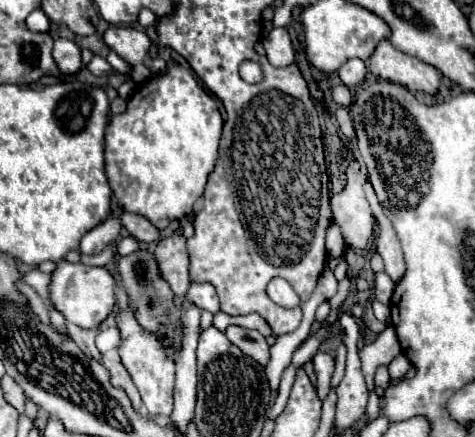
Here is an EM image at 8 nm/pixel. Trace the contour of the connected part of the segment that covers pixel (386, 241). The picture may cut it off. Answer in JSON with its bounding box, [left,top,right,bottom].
[364,177,406,281]

